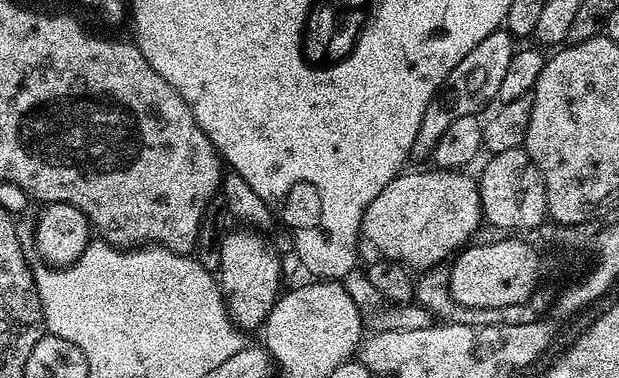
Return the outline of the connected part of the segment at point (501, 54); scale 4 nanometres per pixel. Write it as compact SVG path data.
M504 29L492 32L488 38L482 39L472 51L452 67L452 71L444 79L438 96L424 111L424 119L420 119L420 131L416 131L416 139L412 143L410 157L413 160L422 161L429 158L434 149L440 143L444 131L452 127L456 119L460 119L469 113L477 114L481 105L486 105L497 98L500 91L500 83L504 74L508 72L508 64L514 54L513 38Z

